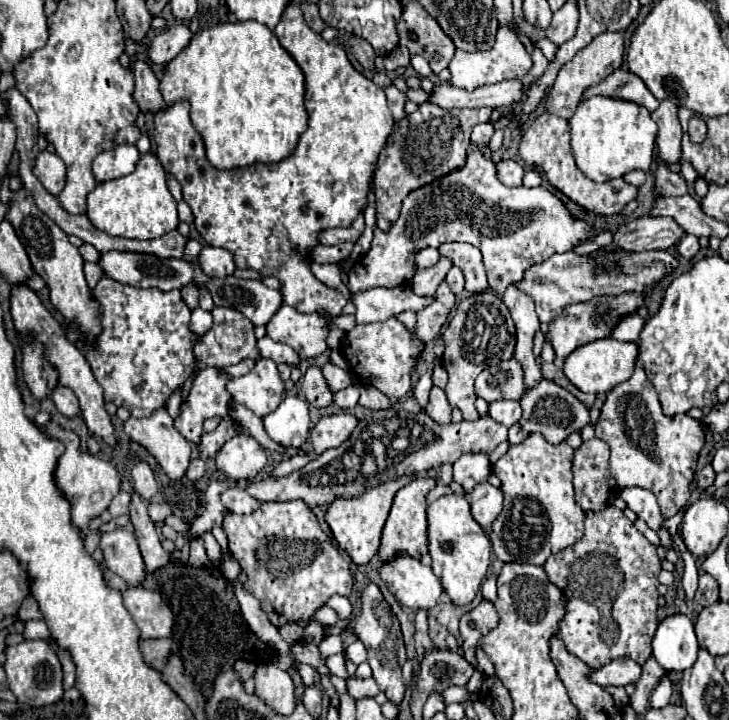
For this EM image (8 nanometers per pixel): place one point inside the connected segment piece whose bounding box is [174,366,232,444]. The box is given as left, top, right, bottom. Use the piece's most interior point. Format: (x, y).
(208, 396)

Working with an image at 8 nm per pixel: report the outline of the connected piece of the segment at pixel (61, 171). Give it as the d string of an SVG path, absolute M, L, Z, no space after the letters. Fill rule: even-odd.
M40 150L38 156L34 158L32 172L44 184L44 188L48 192L54 192L54 196L58 196L58 192L62 190L62 184L66 180L66 166L56 154Z

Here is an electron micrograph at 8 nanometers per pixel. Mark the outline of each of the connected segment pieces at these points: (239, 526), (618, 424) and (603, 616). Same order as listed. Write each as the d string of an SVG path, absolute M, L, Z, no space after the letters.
M292 500L292 502L264 502L256 512L248 516L238 516L228 512L222 524L228 546L232 556L238 560L242 570L248 574L248 580L244 582L244 588L260 600L262 608L268 612L270 622L274 626L282 626L296 620L306 620L306 616L312 616L322 604L328 602L334 594L350 596L354 586L354 576L350 572L350 564L346 558L332 546L332 540L322 532L314 512L306 506L304 500Z
M640 362L626 382L608 392L596 424L596 438L610 446L610 474L616 478L620 490L628 486L650 488L658 498L664 518L678 514L686 506L690 498L690 482L694 478L706 434L702 422L686 414L666 416L662 412L658 394L646 378Z
M608 506L608 508L604 508L604 510L600 510L600 512L586 512L586 518L584 518L584 536L576 542L576 544L572 544L572 546L568 546L568 548L564 548L564 550L560 550L558 554L552 554L548 560L546 560L546 564L544 564L544 572L546 572L546 576L548 576L548 580L554 584L554 586L558 586L560 590L562 590L562 594L564 594L564 598L566 598L566 614L564 614L564 618L560 620L560 624L558 624L558 636L560 636L560 640L566 644L566 650L570 652L570 654L574 654L576 658L580 658L584 664L588 664L590 668L600 668L602 664L608 664L610 660L614 660L614 658L622 658L622 656L628 656L628 658L650 658L650 636L654 636L654 628L658 628L658 616L656 616L656 612L658 612L658 574L660 574L660 558L658 558L658 554L656 554L656 546L654 544L650 544L638 530L636 530L636 526L634 526L634 522L630 522L628 518L626 518L626 514L622 512L622 510L618 510L618 508L614 508L614 506Z

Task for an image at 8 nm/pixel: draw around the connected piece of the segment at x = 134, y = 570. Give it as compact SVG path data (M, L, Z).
M116 528L108 532L100 540L100 548L104 552L104 566L116 572L128 586L142 584L146 576L144 560L138 550L136 536L126 528Z

